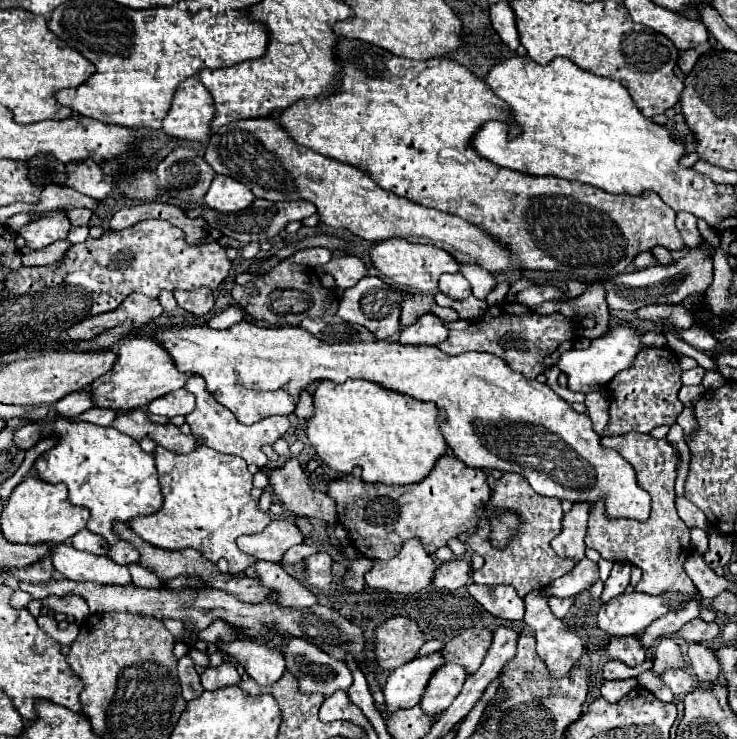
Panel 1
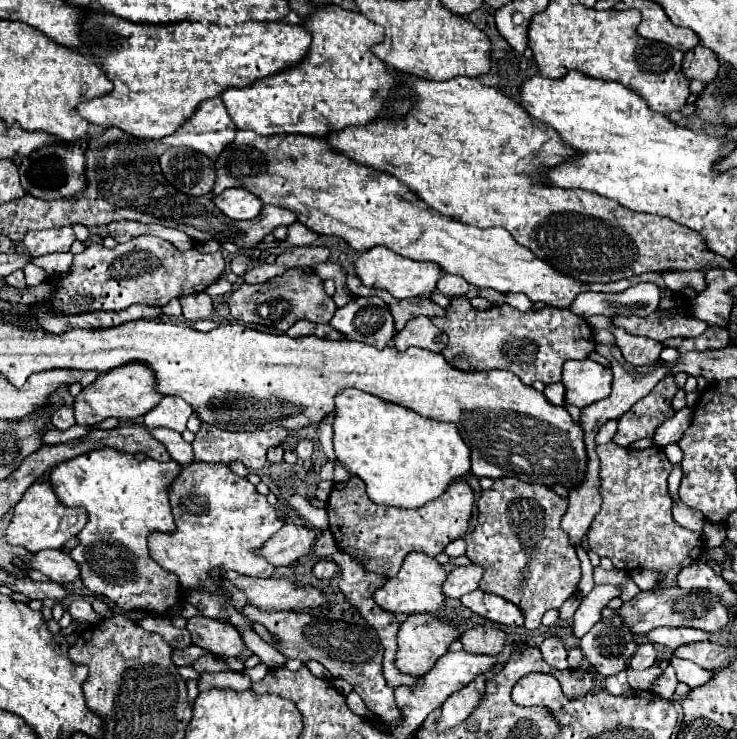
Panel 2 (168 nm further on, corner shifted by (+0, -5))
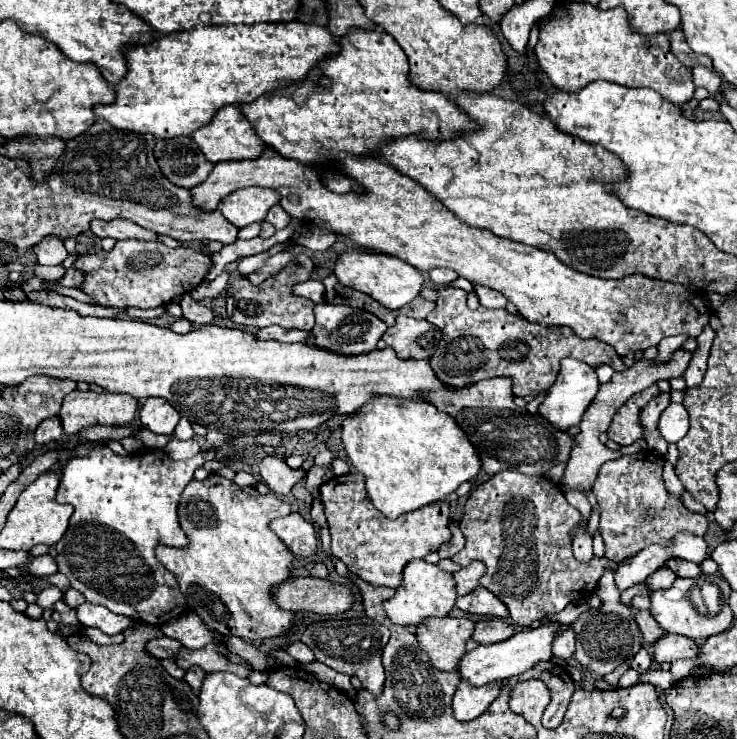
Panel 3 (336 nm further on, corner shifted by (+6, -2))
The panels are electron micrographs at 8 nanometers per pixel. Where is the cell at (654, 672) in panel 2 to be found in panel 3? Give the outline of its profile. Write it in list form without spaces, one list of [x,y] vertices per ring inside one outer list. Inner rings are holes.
[[[650,670],[650,672],[646,672],[646,674],[642,674],[640,676],[640,682],[648,682],[648,684],[652,684],[652,686],[656,686],[656,688],[660,688],[660,690],[668,690],[670,686],[672,686],[672,682],[674,682],[674,678],[672,678],[672,674],[670,672],[666,672],[666,670]]]

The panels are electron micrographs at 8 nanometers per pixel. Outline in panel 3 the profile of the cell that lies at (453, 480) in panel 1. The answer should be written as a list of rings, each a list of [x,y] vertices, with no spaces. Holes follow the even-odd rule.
[[[360,472],[330,478],[320,486],[320,498],[324,502],[332,536],[330,554],[342,560],[358,578],[376,586],[398,588],[402,582],[402,570],[410,560],[424,558],[428,552],[436,552],[438,546],[450,538],[450,506],[446,502],[428,504],[416,512],[408,512],[396,520],[390,520],[368,502]]]

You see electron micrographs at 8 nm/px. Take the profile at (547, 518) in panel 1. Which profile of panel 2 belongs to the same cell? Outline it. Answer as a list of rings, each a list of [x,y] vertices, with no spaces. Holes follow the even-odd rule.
[[[502,477],[494,481],[494,487],[488,491],[482,491],[478,499],[478,525],[474,531],[464,535],[464,541],[468,545],[466,555],[472,559],[472,563],[480,565],[484,569],[484,575],[480,579],[480,589],[486,593],[500,595],[514,605],[518,605],[524,615],[524,627],[536,629],[540,627],[542,615],[548,609],[558,609],[574,591],[580,581],[580,561],[574,551],[574,547],[568,543],[566,533],[560,527],[560,519],[566,513],[566,501],[560,499],[550,487],[546,485],[532,485],[524,483],[516,477]]]

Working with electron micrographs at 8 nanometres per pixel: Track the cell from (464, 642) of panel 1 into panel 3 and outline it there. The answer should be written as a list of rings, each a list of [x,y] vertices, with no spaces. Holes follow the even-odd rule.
[[[492,618],[492,620],[482,620],[476,624],[472,640],[478,644],[496,644],[514,634],[514,626],[506,622],[504,618]]]

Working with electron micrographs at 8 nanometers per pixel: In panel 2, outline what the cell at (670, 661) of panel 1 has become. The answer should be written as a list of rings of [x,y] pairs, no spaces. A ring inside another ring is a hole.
[[[670,657],[668,663],[676,669],[678,681],[682,681],[682,683],[686,683],[690,687],[704,685],[714,675],[712,671],[706,671],[706,669],[698,667],[696,663],[690,663],[690,661],[684,661],[684,659],[678,659],[678,657]]]

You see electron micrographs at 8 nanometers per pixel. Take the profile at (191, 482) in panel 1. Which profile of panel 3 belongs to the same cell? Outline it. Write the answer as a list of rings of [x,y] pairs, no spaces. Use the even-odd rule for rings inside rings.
[[[210,474],[206,480],[192,480],[180,500],[178,516],[190,546],[188,548],[168,548],[158,546],[156,558],[176,576],[182,594],[188,600],[190,610],[194,610],[206,626],[222,636],[240,636],[244,640],[264,640],[286,634],[294,628],[294,614],[282,610],[274,602],[272,588],[292,578],[294,554],[280,542],[280,538],[268,528],[268,522],[278,516],[288,516],[290,504],[282,502],[274,494],[262,496],[256,488],[240,488],[232,480],[218,474]]]

